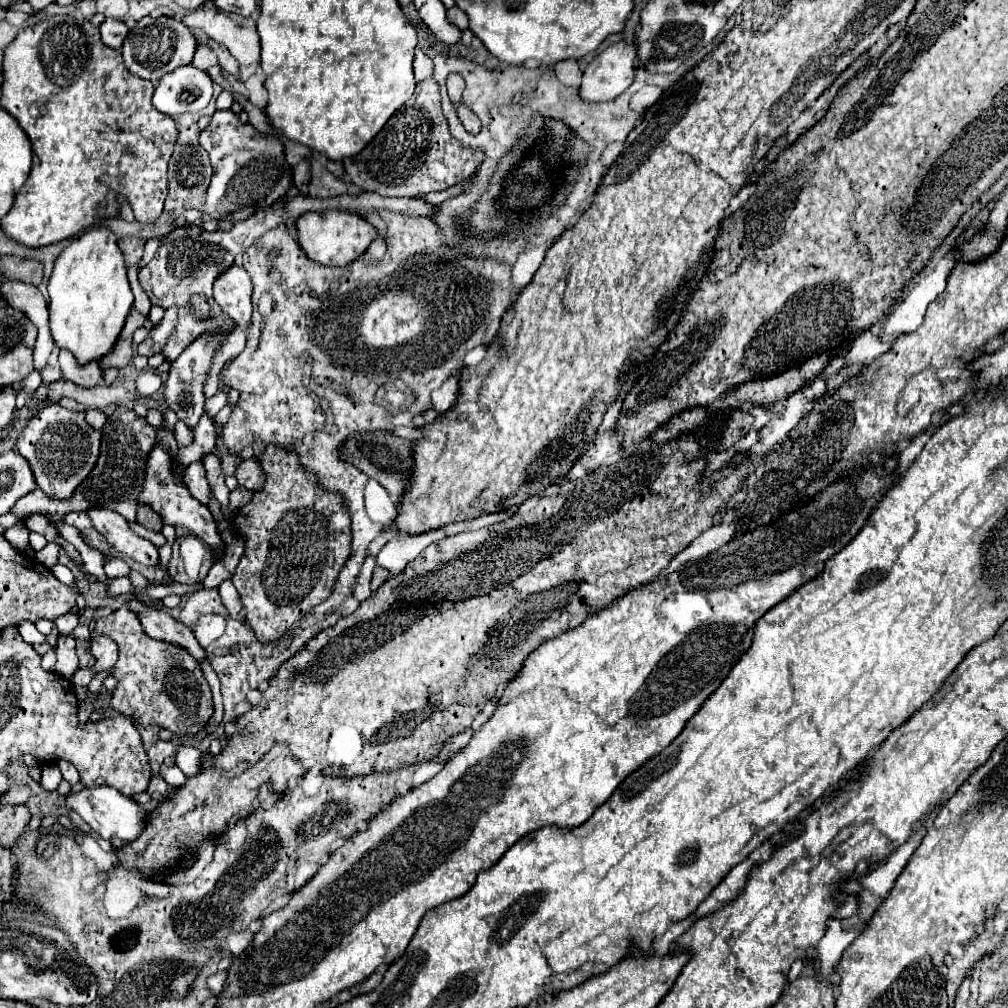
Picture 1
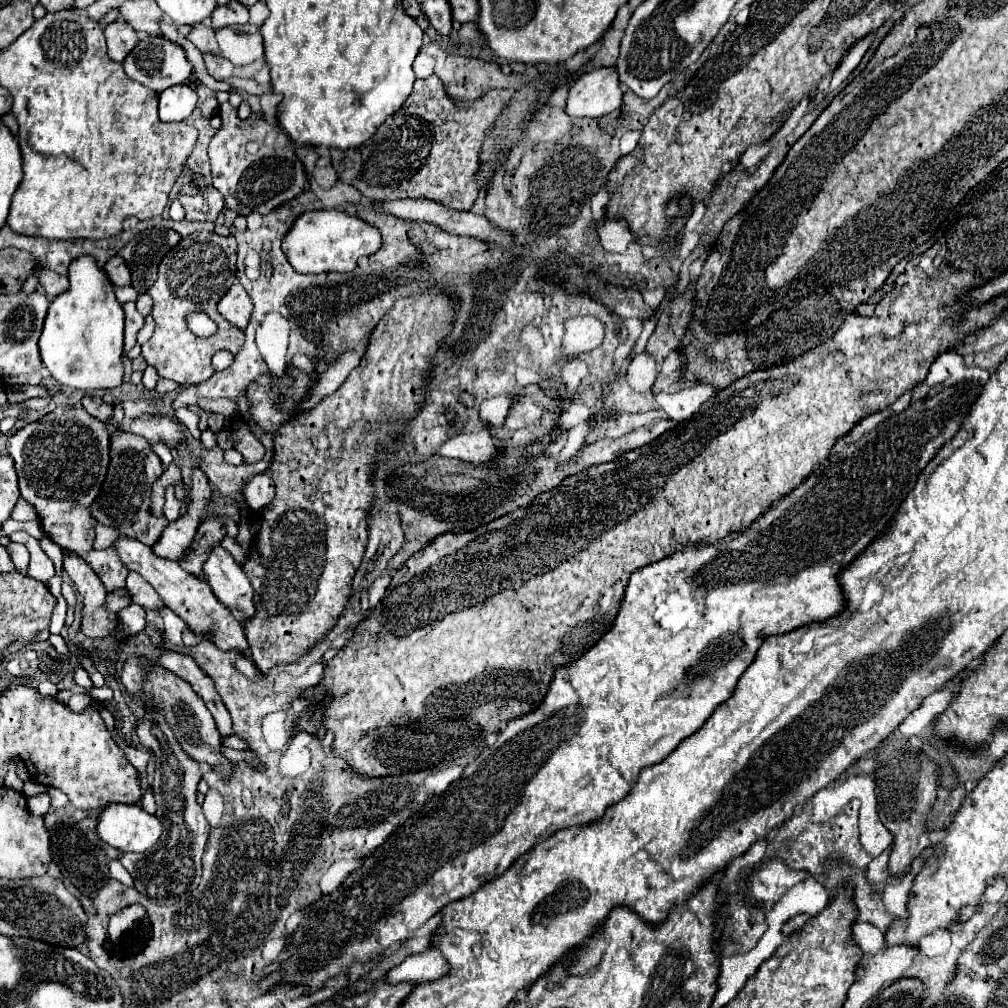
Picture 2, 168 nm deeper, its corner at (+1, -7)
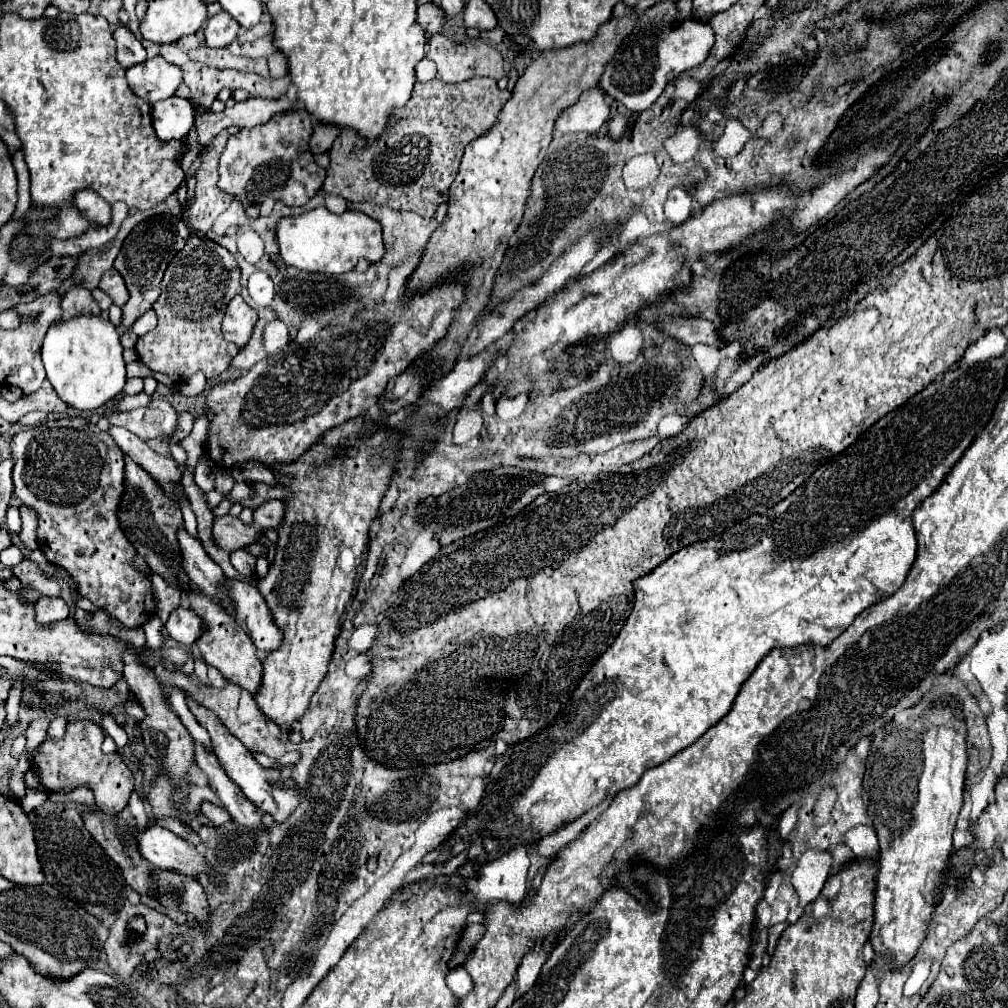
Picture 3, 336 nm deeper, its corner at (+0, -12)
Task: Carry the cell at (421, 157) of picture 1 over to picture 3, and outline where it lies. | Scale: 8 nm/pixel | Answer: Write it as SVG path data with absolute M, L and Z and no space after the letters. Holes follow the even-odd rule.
M475 77L455 85L443 83L439 79L427 83L415 83L411 101L403 109L393 113L393 121L387 125L387 129L381 133L379 139L363 143L353 133L347 131L339 133L339 137L335 139L329 151L331 165L327 169L323 193L335 193L349 201L371 201L371 203L387 205L391 209L413 211L427 219L435 217L437 207L441 203L447 203L449 187L459 171L459 163L465 147L487 127L493 125L503 103L509 97L511 93L507 89L501 91L497 87L497 81L489 77Z

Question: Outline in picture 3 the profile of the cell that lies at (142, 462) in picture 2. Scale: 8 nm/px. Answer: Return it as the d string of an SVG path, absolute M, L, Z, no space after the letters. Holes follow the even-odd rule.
M125 455L125 491L119 503L117 517L125 537L131 541L137 553L147 561L153 573L161 575L171 587L177 587L181 591L191 587L185 571L181 569L181 551L175 539L175 529L183 525L181 509L165 493L159 493L159 487L155 485L155 481L147 477L147 471L139 469L139 465L135 465L135 461L131 461L131 457L127 455Z

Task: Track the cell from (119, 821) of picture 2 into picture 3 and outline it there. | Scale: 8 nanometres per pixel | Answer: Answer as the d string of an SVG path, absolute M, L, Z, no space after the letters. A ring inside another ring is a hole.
M149 825L139 831L137 845L139 853L159 869L173 869L191 877L209 873L209 867L205 865L203 855L195 849L195 845L159 825Z

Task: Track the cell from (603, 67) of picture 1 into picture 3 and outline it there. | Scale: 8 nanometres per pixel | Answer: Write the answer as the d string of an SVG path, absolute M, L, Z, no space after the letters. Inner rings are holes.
M599 87L587 89L587 93L583 93L575 105L567 107L559 115L555 123L555 131L559 133L575 133L575 131L595 133L611 115L611 107L605 101L605 97L607 95Z

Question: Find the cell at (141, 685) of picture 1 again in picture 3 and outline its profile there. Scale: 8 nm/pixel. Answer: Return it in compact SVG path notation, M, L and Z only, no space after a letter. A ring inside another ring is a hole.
M195 745L195 761L199 769L207 775L209 787L217 793L223 807L229 811L229 815L243 827L259 827L261 825L261 811L243 797L243 791L235 785L235 781L227 775L221 761L215 757L213 751L209 751L205 745Z

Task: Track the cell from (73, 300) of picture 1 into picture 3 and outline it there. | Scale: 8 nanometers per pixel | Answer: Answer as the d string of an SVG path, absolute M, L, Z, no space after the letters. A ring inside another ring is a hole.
M79 315L67 321L59 319L45 335L41 355L55 393L71 407L95 411L123 391L127 381L123 345L117 327L105 315Z

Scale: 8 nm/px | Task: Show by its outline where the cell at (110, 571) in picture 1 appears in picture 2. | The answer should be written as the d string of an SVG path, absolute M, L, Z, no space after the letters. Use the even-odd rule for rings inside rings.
M130 572L126 582L128 582L126 588L128 588L130 600L134 604L140 604L140 606L144 606L148 610L160 610L164 606L164 602L158 596L158 592L138 572Z

